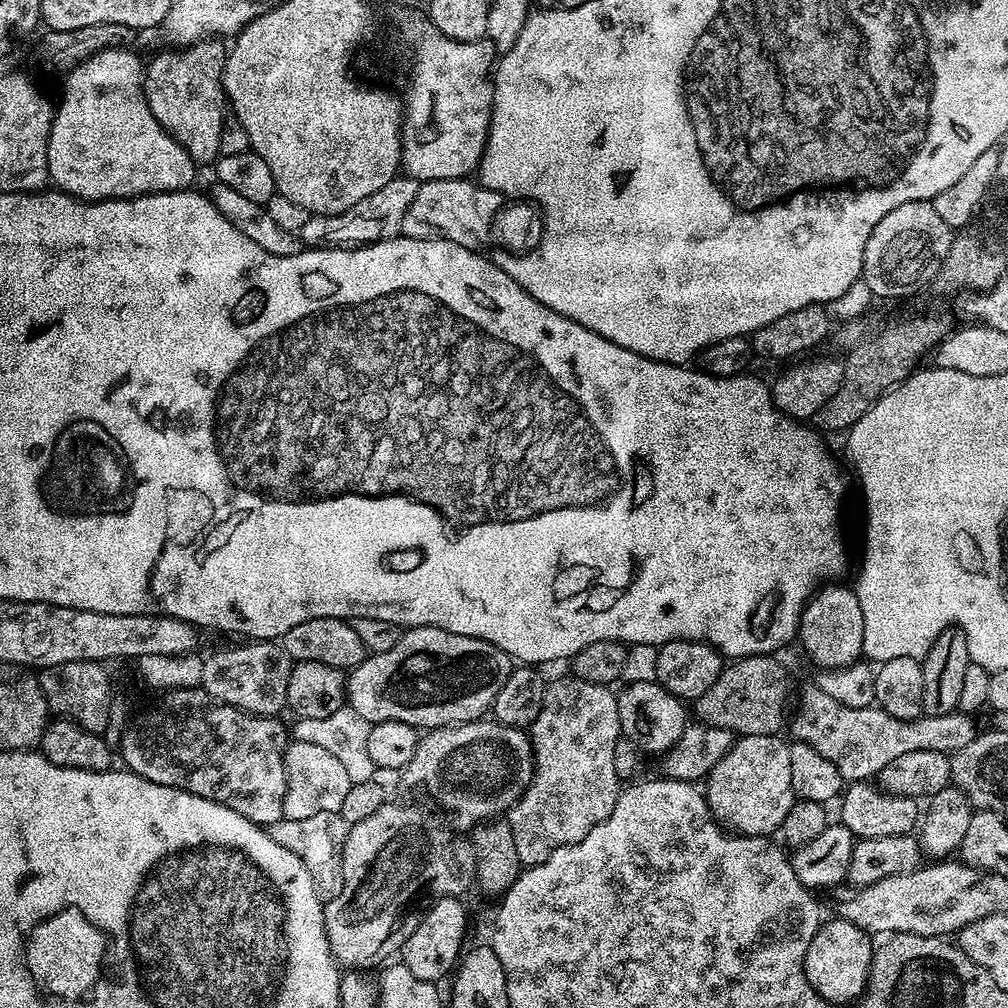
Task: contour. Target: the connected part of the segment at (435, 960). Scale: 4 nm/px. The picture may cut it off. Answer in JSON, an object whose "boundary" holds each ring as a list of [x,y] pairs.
{"boundary":[[[447,894],[441,895],[428,908],[428,913],[416,924],[416,929],[404,940],[399,959],[414,974],[414,978],[440,982],[444,975],[457,967],[465,947],[464,934],[468,930],[468,912],[464,900]]]}

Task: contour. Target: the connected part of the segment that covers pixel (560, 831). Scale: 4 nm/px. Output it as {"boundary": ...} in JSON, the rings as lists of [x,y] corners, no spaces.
{"boundary":[[[575,678],[549,679],[545,683],[542,710],[530,725],[534,775],[529,784],[523,785],[520,796],[506,813],[521,865],[546,862],[554,850],[586,838],[614,810],[622,791],[622,781],[614,770],[614,746],[622,738],[618,704],[617,693],[606,684]]]}

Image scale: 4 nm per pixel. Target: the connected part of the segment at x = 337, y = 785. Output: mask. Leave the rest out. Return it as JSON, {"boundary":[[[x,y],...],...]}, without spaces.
{"boundary":[[[293,739],[284,752],[284,765],[286,766],[284,819],[297,820],[323,812],[339,812],[353,783],[350,774],[346,774],[342,762],[338,762],[334,754],[322,750],[322,746]]]}

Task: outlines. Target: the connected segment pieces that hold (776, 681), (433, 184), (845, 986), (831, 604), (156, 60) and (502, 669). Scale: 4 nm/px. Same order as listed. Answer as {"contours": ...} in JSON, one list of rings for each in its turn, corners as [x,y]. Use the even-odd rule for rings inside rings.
{"contours":[[[[772,654],[733,659],[722,670],[718,682],[694,702],[695,719],[702,724],[730,730],[737,737],[783,733],[790,716],[788,699],[792,696],[792,680],[776,659]]],[[[472,178],[463,180],[426,180],[421,183],[406,218],[402,218],[401,233],[412,240],[449,240],[477,250],[492,240],[492,220],[506,204],[506,197],[484,187]]],[[[839,918],[825,919],[814,934],[804,955],[804,973],[810,986],[833,1006],[851,1005],[864,993],[874,951],[873,937],[865,934],[854,922]]],[[[828,582],[817,587],[804,605],[804,612],[800,615],[800,630],[798,644],[804,647],[804,652],[817,665],[817,669],[845,668],[857,663],[864,656],[862,646],[862,606],[858,606],[858,598],[851,587],[843,588],[840,582]]],[[[205,38],[187,46],[172,46],[169,52],[160,52],[146,64],[144,74],[144,97],[158,122],[190,154],[197,166],[211,165],[220,156],[222,126],[226,119],[226,97],[224,95],[224,57],[226,44],[220,38]]],[[[410,628],[390,650],[365,655],[363,662],[351,669],[346,680],[346,700],[370,726],[378,722],[406,722],[417,730],[449,728],[452,724],[481,719],[491,709],[513,667],[514,660],[509,653],[485,640],[450,634],[445,628]]]]}

